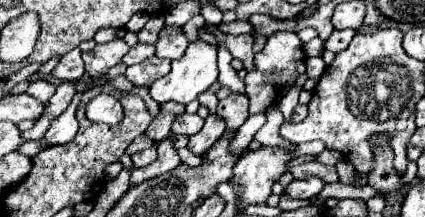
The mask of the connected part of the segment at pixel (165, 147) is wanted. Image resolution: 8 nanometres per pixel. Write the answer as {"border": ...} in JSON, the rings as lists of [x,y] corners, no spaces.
{"border":[[[169,133],[169,137],[165,137],[165,139],[161,139],[157,143],[157,153],[159,153],[157,161],[153,161],[147,167],[133,169],[133,173],[131,173],[131,185],[137,185],[137,183],[143,183],[147,179],[159,177],[159,175],[163,175],[167,171],[173,171],[181,163],[181,159],[177,155],[177,149],[173,145],[173,137],[175,137],[175,133]]]}

